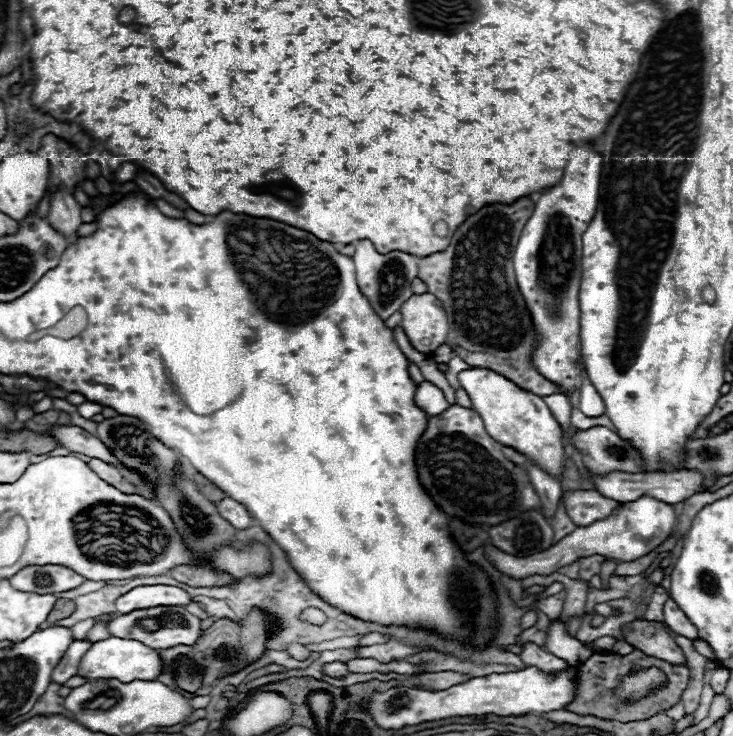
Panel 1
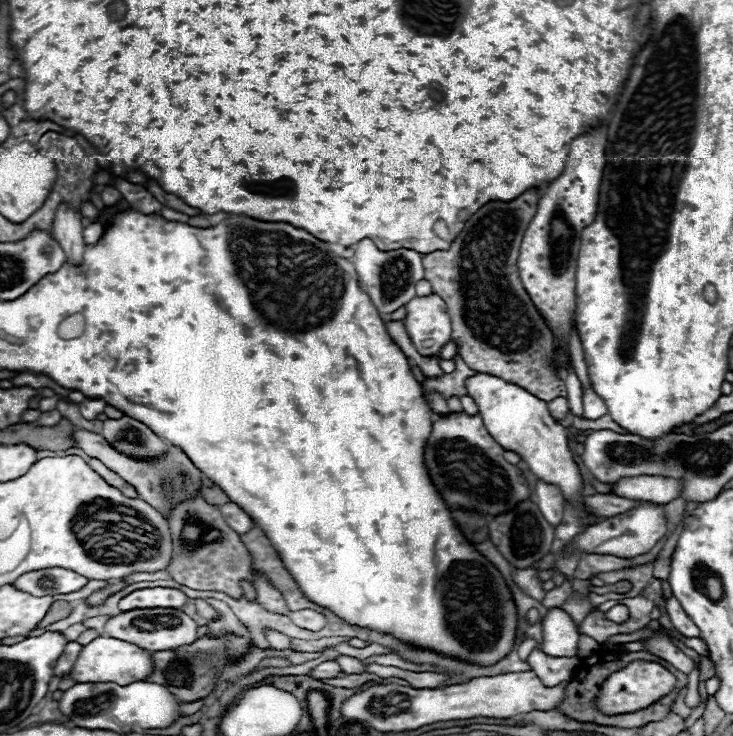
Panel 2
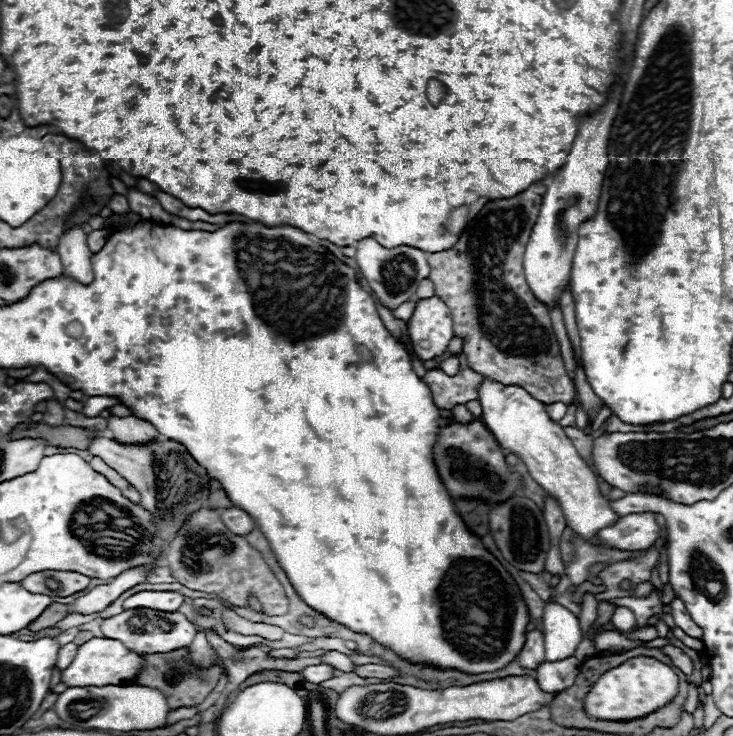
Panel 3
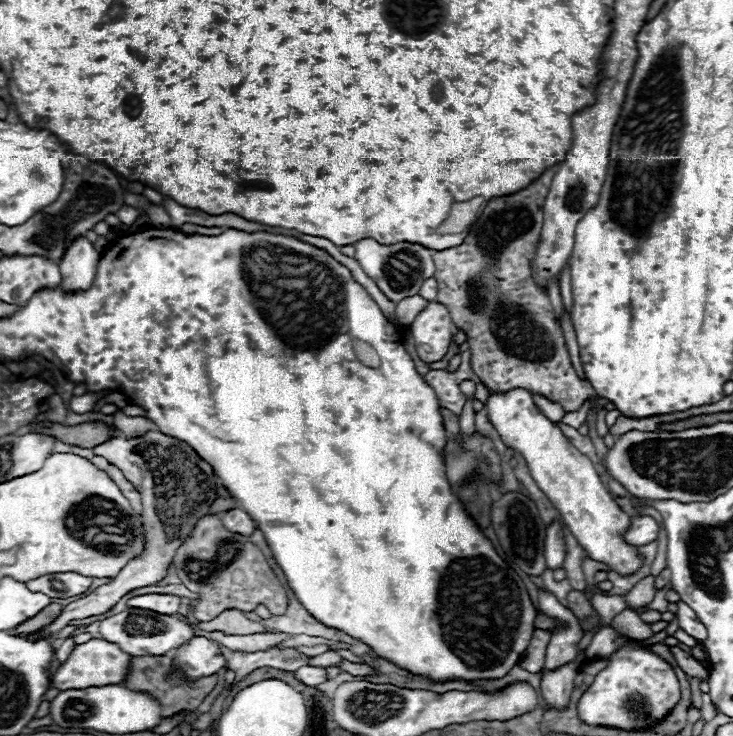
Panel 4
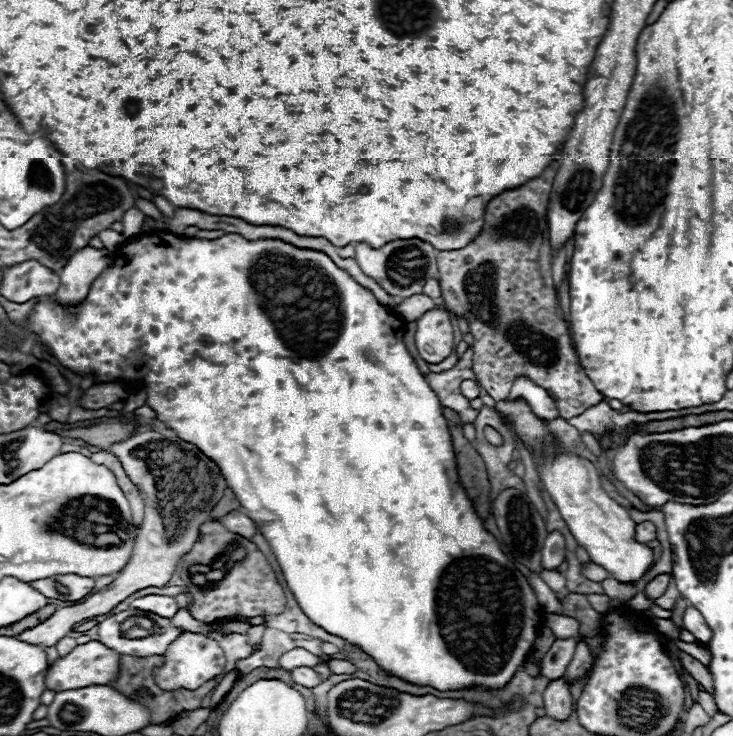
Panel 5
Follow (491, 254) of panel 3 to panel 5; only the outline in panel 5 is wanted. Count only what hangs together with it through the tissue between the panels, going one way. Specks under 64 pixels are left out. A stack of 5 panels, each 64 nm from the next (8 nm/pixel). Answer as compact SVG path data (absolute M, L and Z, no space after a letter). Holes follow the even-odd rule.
M556 156L538 178L528 180L520 188L506 190L494 196L486 206L486 224L482 236L462 250L438 252L438 280L446 308L456 316L464 316L470 324L470 332L474 336L474 374L478 376L478 384L494 400L504 400L512 388L514 378L520 374L528 374L528 378L532 378L538 386L544 386L544 390L552 394L560 416L568 420L582 414L586 408L600 404L604 396L594 388L592 380L586 376L580 364L552 280L552 250L546 212L558 168L560 160Z

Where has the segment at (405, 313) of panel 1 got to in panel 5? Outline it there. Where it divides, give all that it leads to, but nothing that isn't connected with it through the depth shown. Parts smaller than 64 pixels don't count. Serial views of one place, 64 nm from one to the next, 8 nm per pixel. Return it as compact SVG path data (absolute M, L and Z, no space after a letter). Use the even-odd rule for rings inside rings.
M436 308L416 320L416 348L428 364L438 364L452 354L454 330L446 310Z

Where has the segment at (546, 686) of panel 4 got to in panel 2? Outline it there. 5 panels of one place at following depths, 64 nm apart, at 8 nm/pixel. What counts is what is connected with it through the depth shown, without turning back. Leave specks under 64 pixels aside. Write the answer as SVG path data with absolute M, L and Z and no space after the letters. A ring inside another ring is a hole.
M534 650L528 658L530 668L542 680L544 686L558 686L562 682L572 682L580 666L580 658L552 658L540 650Z

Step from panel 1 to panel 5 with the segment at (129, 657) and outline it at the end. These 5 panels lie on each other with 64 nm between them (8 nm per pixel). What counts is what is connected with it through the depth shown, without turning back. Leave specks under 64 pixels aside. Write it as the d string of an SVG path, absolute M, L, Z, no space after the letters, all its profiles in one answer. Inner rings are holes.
M100 642L76 646L70 654L60 656L46 672L48 690L78 690L80 686L104 686L116 678L120 654Z

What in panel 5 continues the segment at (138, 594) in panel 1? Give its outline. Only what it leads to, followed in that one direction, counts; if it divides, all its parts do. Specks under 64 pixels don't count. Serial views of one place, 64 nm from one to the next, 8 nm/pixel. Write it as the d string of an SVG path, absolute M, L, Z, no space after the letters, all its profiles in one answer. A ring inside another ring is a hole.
M156 594L138 598L138 600L132 602L132 606L138 608L138 610L154 612L154 614L158 614L162 618L172 618L178 612L178 604L176 604L174 598L170 598L170 596L156 596Z

